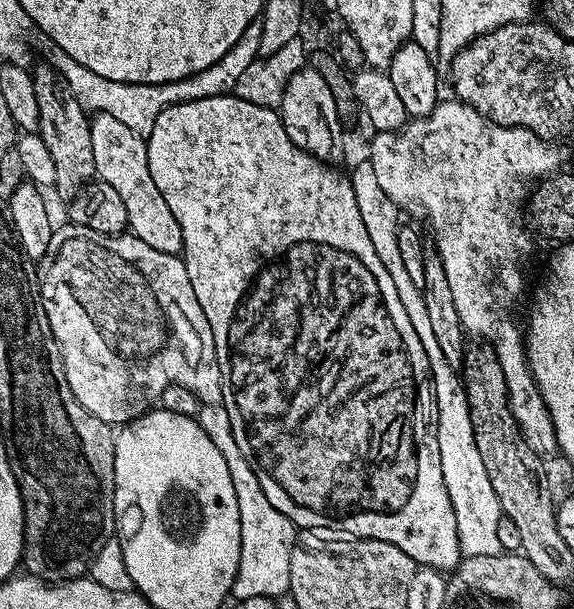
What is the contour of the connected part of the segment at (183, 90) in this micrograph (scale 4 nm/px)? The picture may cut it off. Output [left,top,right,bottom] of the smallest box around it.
[52,19,261,138]

